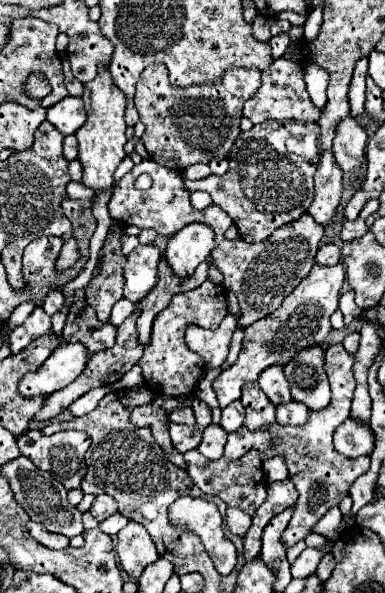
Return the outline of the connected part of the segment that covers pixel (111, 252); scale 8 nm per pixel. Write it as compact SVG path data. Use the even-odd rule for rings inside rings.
M118 228L108 236L102 250L104 252L102 272L86 288L86 302L96 310L96 318L100 322L108 322L112 304L122 298L122 288L124 288L122 268L126 262L126 256L120 250L122 234L124 234L122 228Z

